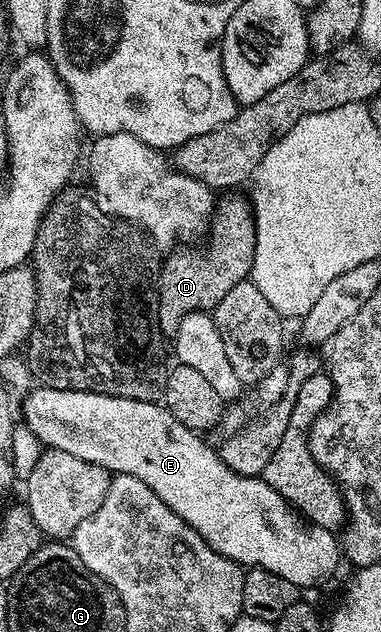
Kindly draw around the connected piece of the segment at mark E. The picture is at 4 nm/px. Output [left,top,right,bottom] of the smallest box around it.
[23,386,342,590]

